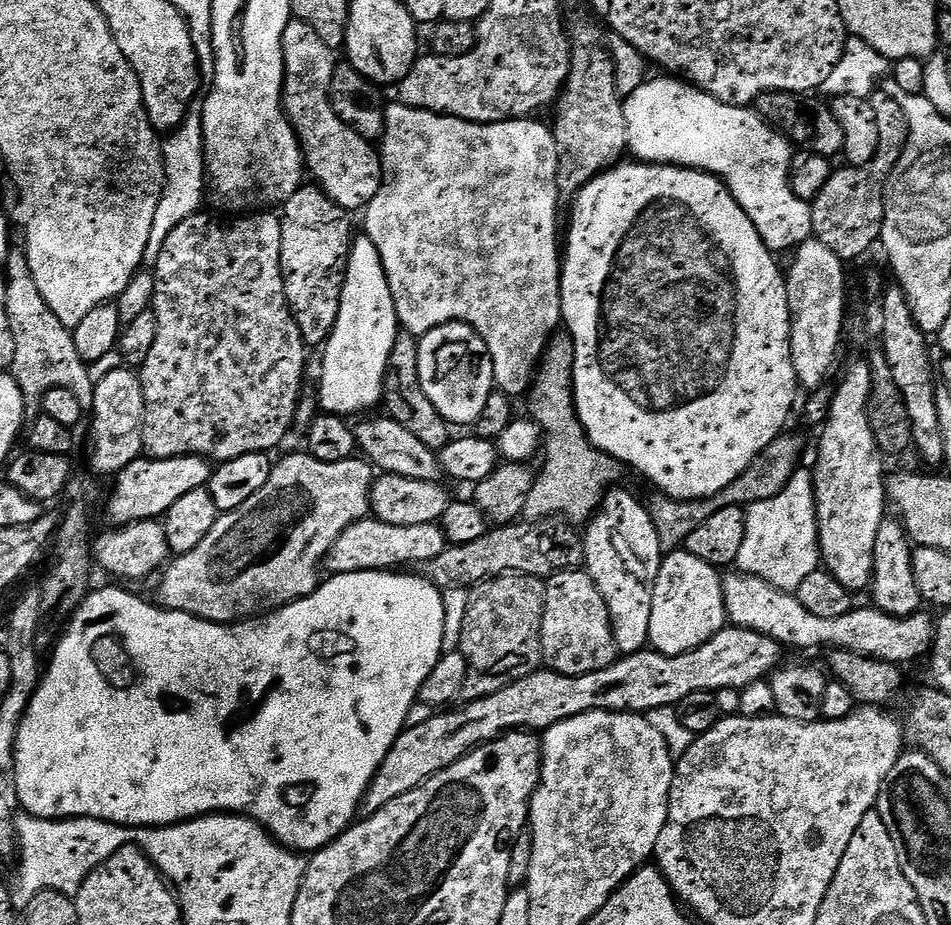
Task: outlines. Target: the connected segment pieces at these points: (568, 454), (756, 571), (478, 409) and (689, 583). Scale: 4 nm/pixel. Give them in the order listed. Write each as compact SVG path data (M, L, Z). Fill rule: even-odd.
M568 336L551 343L537 369L529 391L529 417L541 425L542 457L544 464L533 479L530 495L523 506L521 521L565 518L573 523L587 523L599 511L599 506L616 480L622 479L627 470L623 461L601 452L588 442L588 437L576 413L572 393L573 340Z
M795 473L784 490L772 499L764 499L747 507L746 539L735 565L743 575L771 579L767 568L790 567L794 560L802 562L798 576L806 578L817 571L819 555L819 520L816 516L816 493L811 475Z
M444 324L419 337L418 352L421 357L428 356L432 352L430 360L438 378L444 378L444 392L450 398L456 398L464 402L462 408L464 416L468 420L476 420L488 408L488 399L496 388L496 371L488 366L492 363L492 355L488 349L488 343L484 337L470 324ZM484 364L485 372L480 372Z
M687 549L665 555L660 568L663 576L670 580L668 592L664 601L653 605L652 623L649 626L649 641L651 647L663 653L665 656L677 656L678 654L692 652L700 648L708 640L712 640L728 624L728 612L725 606L723 577L715 565L706 563L700 558L690 554Z

